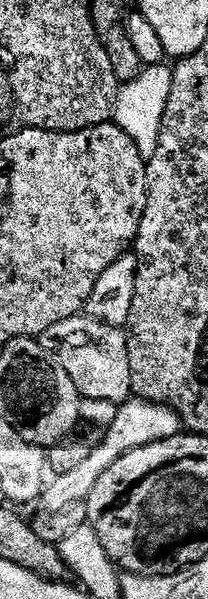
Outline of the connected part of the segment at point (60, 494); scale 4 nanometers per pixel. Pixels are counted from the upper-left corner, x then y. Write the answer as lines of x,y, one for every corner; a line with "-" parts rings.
129,400
123,403
117,409
112,423
104,430
104,438
98,444
98,448
94,448
94,452
90,452
90,456
86,456
86,460
82,460
82,464
76,465
71,472
55,475
45,485
42,495
43,509
61,510
70,508
70,504
87,502
90,492
94,492
94,484
98,484
102,472
106,472
106,468
110,468
110,464
114,464
114,460
126,456
126,452
130,452
134,448
142,448
146,444
166,440
170,436
181,433
181,430
180,417
177,416
175,410
168,406
162,406
159,402
143,400

